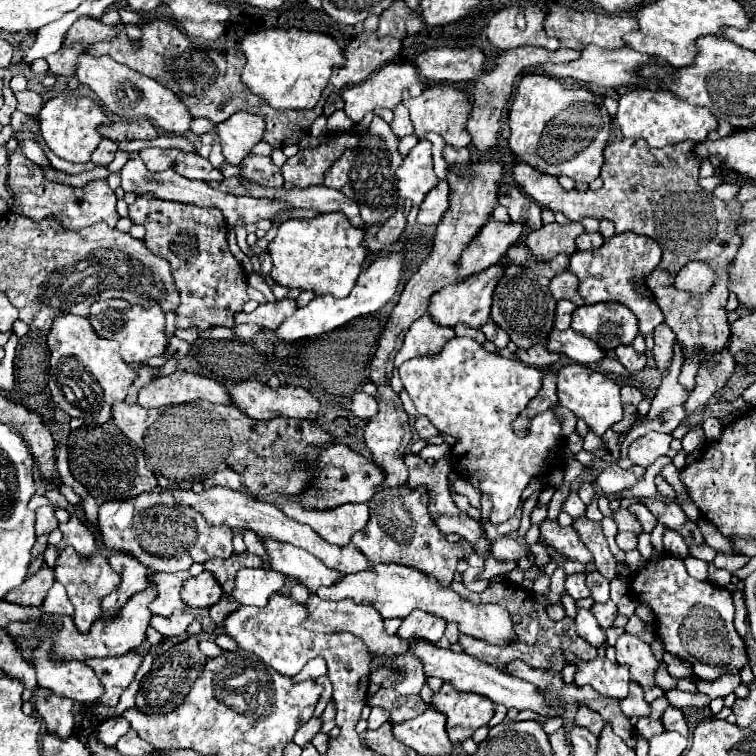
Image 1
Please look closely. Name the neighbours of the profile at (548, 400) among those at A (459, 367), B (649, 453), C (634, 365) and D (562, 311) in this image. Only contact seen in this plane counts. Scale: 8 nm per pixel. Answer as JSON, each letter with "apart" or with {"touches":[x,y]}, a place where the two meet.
{"A":{"touches":[525,408]},"B":"apart","C":"apart","D":"apart"}

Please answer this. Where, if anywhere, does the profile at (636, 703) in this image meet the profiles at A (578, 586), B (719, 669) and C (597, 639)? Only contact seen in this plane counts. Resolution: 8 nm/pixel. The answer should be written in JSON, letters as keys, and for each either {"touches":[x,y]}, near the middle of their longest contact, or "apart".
{"A":"apart","B":"apart","C":"apart"}

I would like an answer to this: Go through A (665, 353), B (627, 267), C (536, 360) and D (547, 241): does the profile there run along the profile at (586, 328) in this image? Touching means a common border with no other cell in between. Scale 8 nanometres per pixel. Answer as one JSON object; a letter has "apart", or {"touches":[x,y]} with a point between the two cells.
{"A":"apart","B":{"touches":[623,305]},"C":"apart","D":"apart"}

